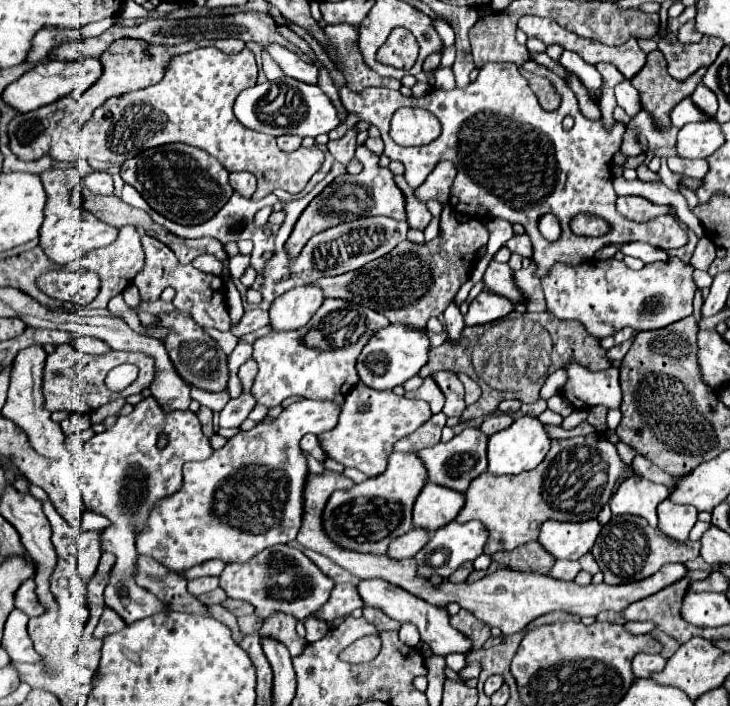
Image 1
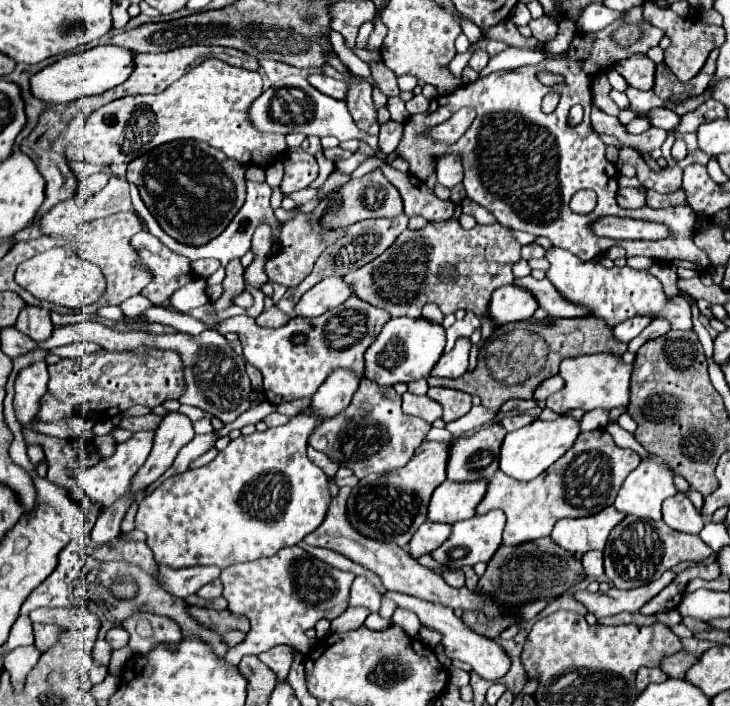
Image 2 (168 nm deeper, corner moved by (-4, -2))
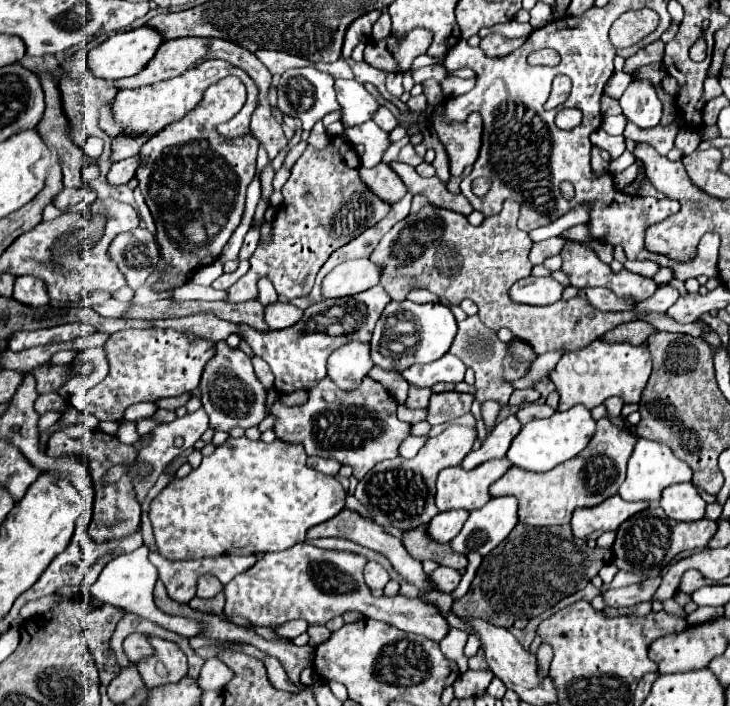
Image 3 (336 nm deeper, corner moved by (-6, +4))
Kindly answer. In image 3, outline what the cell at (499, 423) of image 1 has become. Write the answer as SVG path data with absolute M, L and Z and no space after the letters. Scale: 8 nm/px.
M531 403L531 405L521 407L521 409L515 413L515 417L517 417L519 421L523 421L523 425L525 425L525 423L529 423L529 421L535 421L535 419L541 419L541 417L549 417L549 415L553 415L553 413L555 413L555 409L551 409L549 405Z

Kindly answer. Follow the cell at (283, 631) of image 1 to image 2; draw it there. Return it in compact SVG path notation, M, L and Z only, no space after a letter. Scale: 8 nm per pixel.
M277 645L273 647L269 653L261 653L259 659L271 669L275 671L275 677L277 681L285 681L287 679L287 673L289 673L289 667L291 667L291 659L293 659L293 647L287 647L287 645Z

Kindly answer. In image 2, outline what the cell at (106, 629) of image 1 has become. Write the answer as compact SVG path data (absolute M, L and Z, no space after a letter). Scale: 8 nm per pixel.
M113 627L109 633L107 633L107 643L113 647L113 649L121 649L129 643L129 633L123 629L123 627Z

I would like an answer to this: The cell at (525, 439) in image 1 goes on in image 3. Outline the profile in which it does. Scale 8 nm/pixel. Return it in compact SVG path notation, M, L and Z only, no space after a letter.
M575 405L567 411L555 411L547 419L535 419L521 427L519 435L511 441L511 447L507 451L507 459L525 471L549 471L561 461L567 461L575 457L579 451L585 449L587 441L591 439L591 433L595 433L595 421L591 417L591 411L583 405Z

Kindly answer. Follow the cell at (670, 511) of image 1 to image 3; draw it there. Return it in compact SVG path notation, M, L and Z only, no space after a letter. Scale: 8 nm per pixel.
M693 483L671 485L663 491L661 507L675 521L699 521L705 515L705 501Z

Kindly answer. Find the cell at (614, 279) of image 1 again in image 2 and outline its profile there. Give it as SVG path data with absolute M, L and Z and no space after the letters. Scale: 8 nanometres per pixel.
M557 247L547 251L547 261L551 263L547 279L557 287L557 291L561 291L561 295L567 297L569 301L585 305L591 311L591 315L605 319L609 327L615 327L617 323L631 319L635 315L655 315L655 317L665 317L671 323L671 329L681 329L681 331L693 329L689 303L679 295L667 301L661 289L661 281L649 271L635 271L631 267L607 269L597 261L583 263L573 253Z

